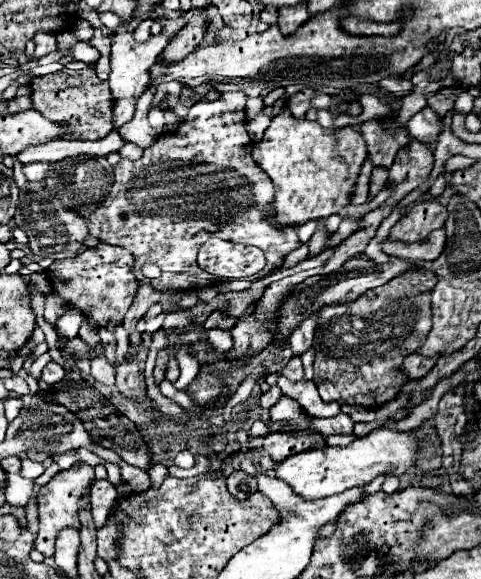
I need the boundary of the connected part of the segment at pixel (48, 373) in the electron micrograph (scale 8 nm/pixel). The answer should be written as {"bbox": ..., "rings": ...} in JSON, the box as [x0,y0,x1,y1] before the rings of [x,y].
{"bbox":[40,360,64,384],"rings":[[[54,360],[42,370],[42,376],[40,376],[40,380],[44,380],[46,384],[56,384],[62,378],[64,378],[64,368],[58,362],[54,362]]]}

